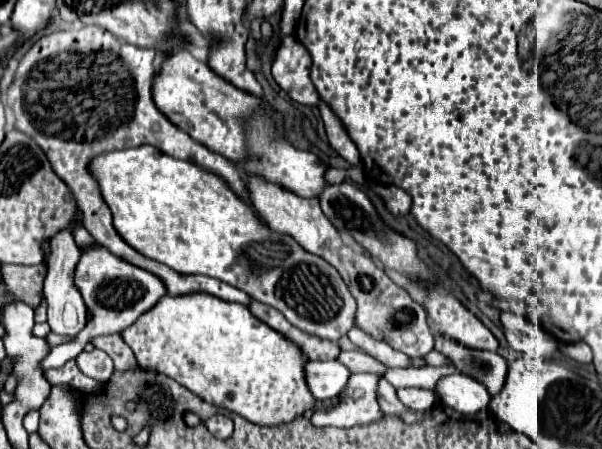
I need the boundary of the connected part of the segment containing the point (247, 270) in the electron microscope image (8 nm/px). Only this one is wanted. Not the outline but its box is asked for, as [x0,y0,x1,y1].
[88,145,356,341]

